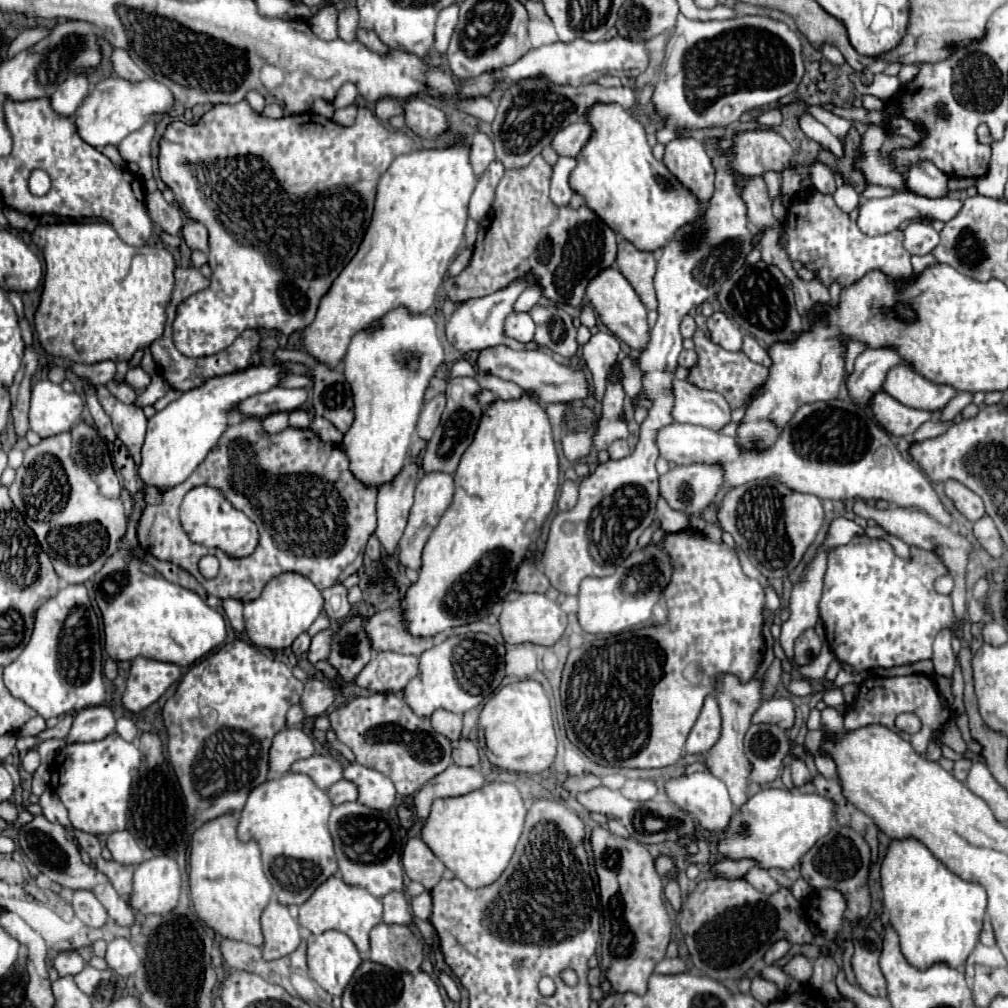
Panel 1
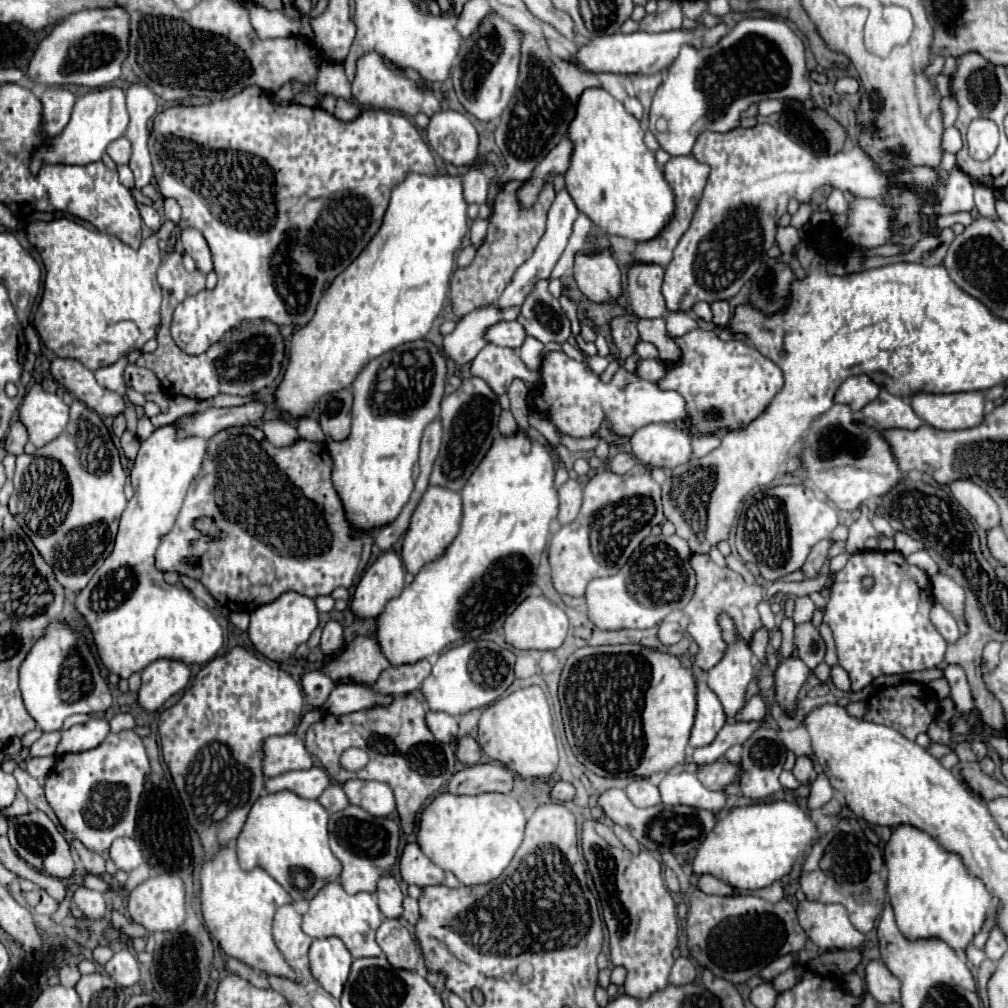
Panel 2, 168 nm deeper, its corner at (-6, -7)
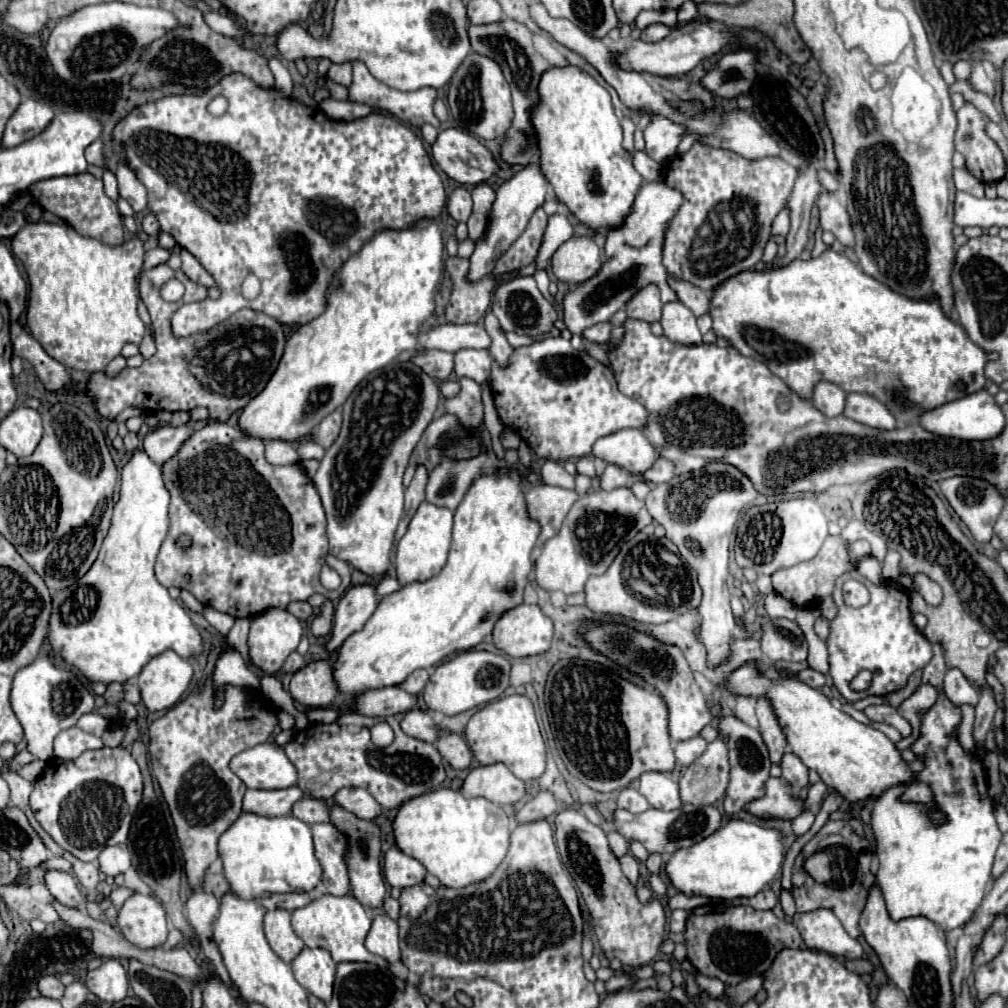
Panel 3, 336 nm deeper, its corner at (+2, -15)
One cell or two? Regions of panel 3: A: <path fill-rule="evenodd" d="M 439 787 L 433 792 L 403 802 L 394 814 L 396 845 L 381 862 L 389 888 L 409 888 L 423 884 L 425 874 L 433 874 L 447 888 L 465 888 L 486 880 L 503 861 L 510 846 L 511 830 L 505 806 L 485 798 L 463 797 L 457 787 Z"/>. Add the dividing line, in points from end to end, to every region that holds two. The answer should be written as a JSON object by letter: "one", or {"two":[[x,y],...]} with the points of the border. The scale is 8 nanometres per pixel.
{"A":{"two":[[395,845],[408,855],[414,857],[427,871]]}}

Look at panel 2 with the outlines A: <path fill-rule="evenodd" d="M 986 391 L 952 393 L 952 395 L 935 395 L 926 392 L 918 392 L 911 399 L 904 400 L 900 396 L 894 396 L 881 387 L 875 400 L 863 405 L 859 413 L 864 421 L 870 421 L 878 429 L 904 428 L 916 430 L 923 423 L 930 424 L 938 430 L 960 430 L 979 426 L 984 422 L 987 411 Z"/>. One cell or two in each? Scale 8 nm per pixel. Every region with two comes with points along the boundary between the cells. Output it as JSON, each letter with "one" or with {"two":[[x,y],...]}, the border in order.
{"A":{"two":[[909,400],[914,413],[924,422]]}}

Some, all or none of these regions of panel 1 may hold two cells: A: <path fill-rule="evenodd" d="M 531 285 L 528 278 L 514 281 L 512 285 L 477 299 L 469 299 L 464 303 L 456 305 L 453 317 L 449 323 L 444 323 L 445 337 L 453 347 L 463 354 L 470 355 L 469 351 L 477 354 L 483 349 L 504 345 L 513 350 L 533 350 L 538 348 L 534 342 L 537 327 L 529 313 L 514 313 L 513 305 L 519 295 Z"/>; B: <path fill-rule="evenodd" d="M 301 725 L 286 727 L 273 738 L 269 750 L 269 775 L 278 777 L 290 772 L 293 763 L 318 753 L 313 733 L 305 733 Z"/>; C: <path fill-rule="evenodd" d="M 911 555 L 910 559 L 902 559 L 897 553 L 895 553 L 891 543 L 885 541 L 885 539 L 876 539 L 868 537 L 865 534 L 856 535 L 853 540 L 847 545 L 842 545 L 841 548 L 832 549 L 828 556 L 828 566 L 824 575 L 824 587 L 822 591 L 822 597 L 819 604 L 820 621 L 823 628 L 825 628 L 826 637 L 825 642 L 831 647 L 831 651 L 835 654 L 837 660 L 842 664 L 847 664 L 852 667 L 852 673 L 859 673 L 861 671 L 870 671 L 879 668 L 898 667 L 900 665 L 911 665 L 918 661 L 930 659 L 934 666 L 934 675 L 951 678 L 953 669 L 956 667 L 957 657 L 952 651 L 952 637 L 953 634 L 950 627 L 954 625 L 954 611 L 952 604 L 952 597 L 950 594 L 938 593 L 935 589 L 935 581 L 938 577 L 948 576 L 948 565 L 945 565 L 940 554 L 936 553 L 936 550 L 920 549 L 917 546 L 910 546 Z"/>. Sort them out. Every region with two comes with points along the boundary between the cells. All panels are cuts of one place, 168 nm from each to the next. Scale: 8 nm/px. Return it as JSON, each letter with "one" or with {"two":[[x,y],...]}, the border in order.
{"A":{"two":[[512,312],[505,317],[504,331],[521,343],[533,342]]},"B":"one","C":{"two":[[949,629],[944,628],[933,640],[931,659]]}}

